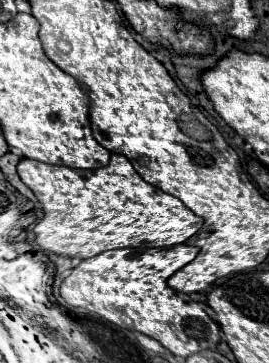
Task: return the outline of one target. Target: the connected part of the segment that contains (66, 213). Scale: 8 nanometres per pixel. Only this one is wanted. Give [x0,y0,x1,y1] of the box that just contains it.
[17,153,203,259]

